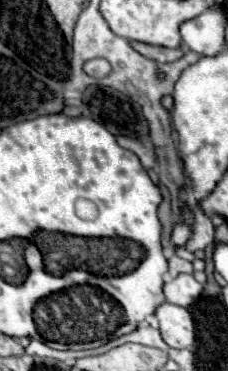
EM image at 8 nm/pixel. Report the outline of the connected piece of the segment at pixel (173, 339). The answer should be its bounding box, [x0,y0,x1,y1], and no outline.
[155,304,195,348]

